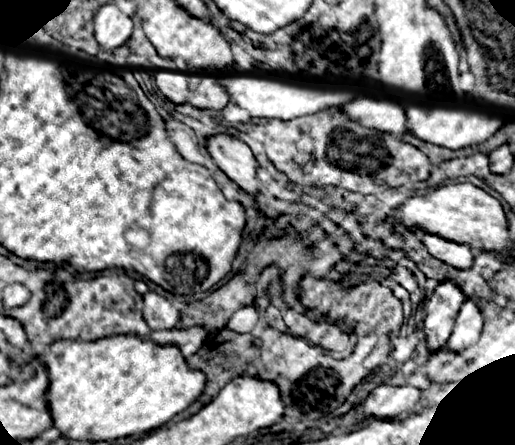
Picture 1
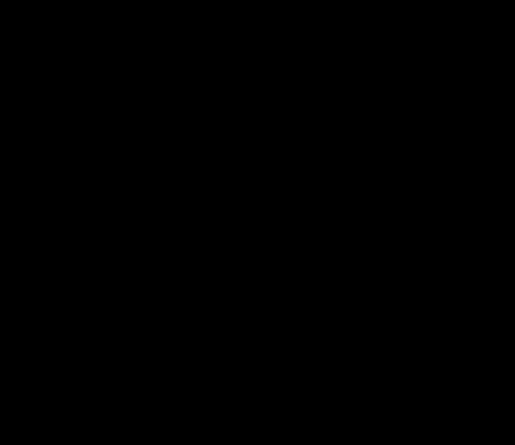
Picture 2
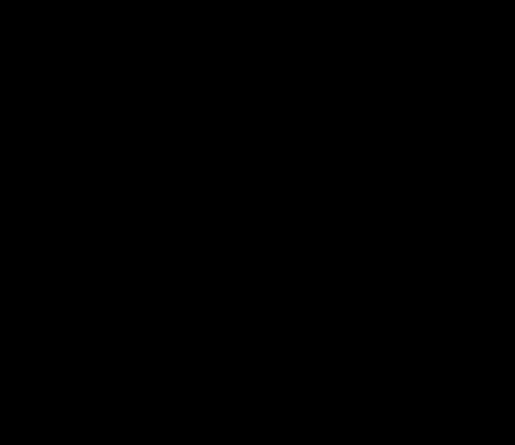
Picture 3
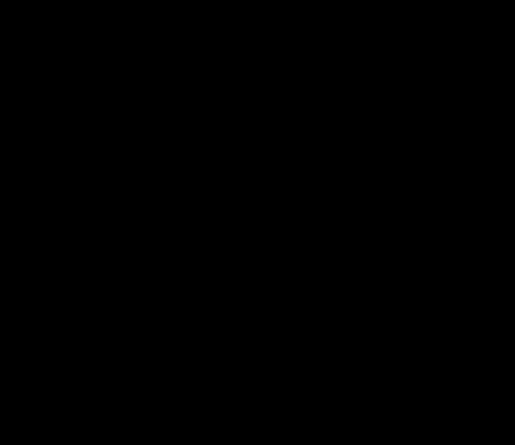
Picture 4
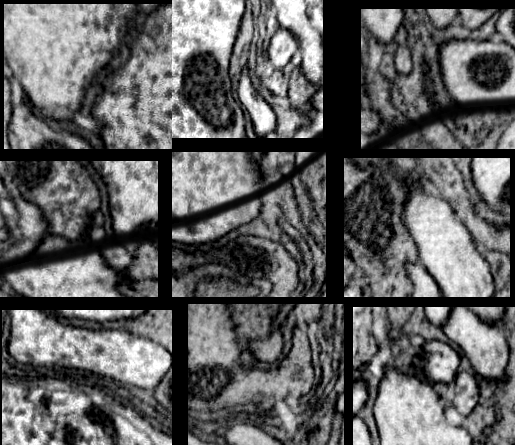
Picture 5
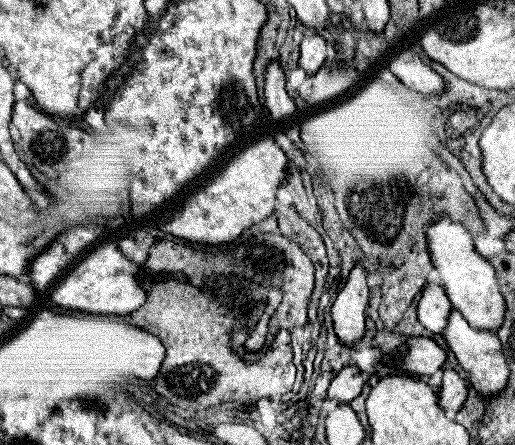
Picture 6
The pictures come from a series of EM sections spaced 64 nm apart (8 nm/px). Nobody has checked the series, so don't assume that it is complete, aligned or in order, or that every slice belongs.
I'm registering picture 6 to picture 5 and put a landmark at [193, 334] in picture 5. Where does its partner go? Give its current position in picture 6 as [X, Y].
[173, 332]

